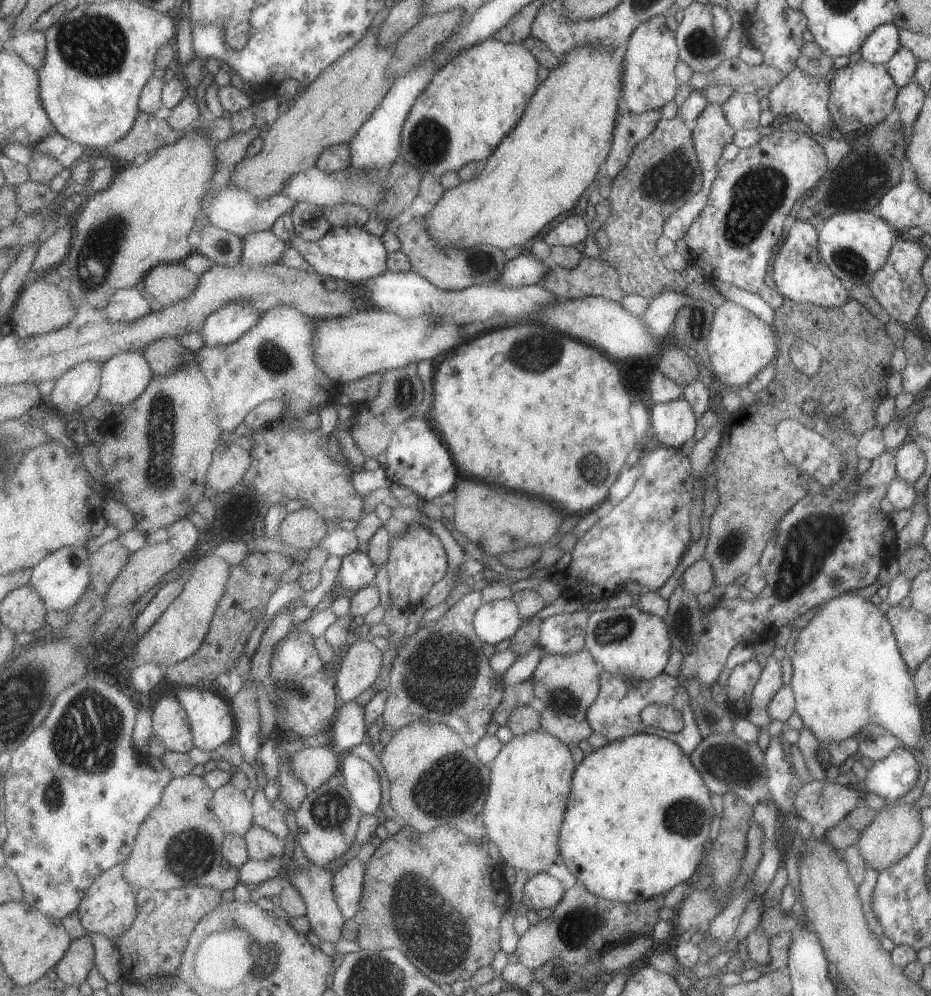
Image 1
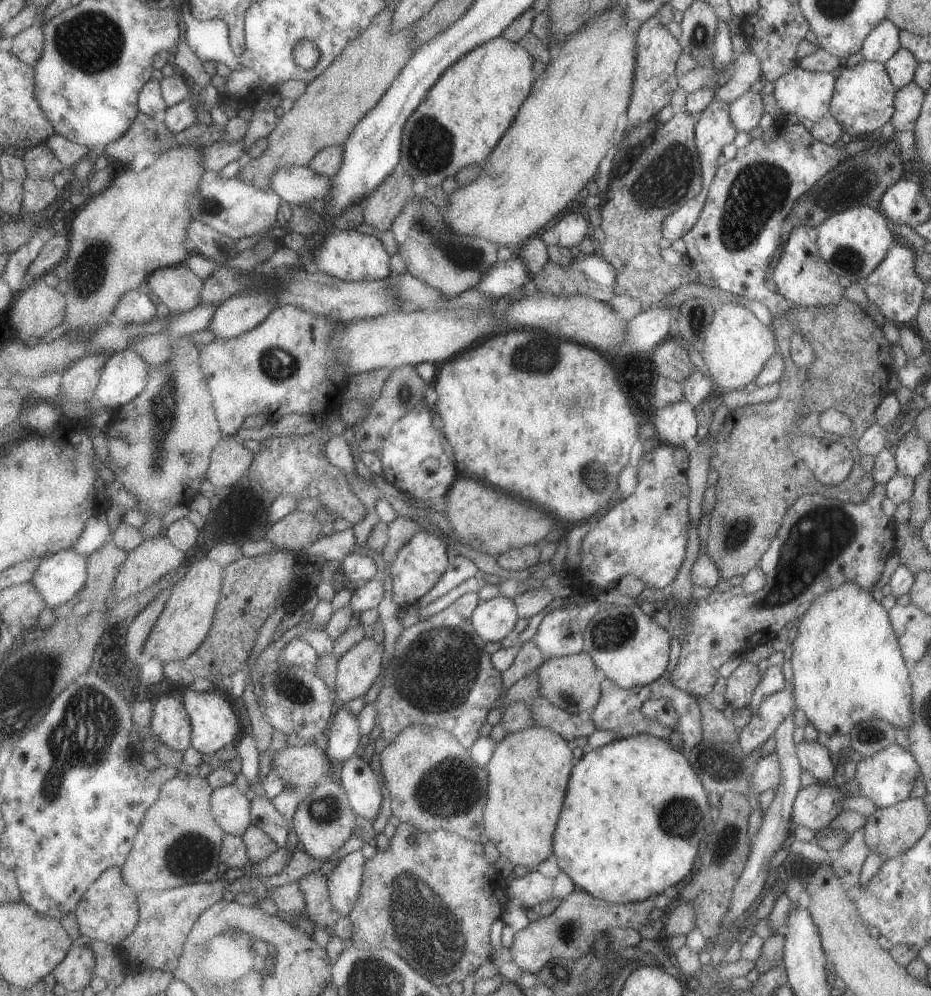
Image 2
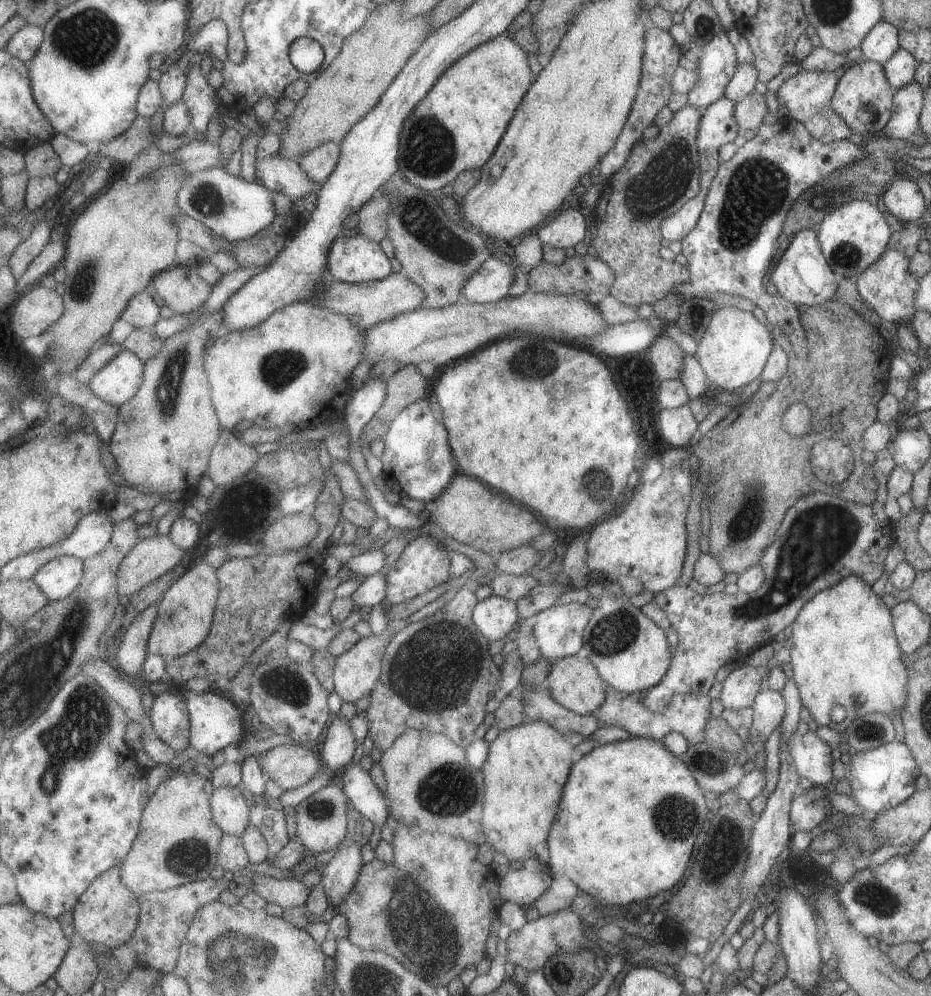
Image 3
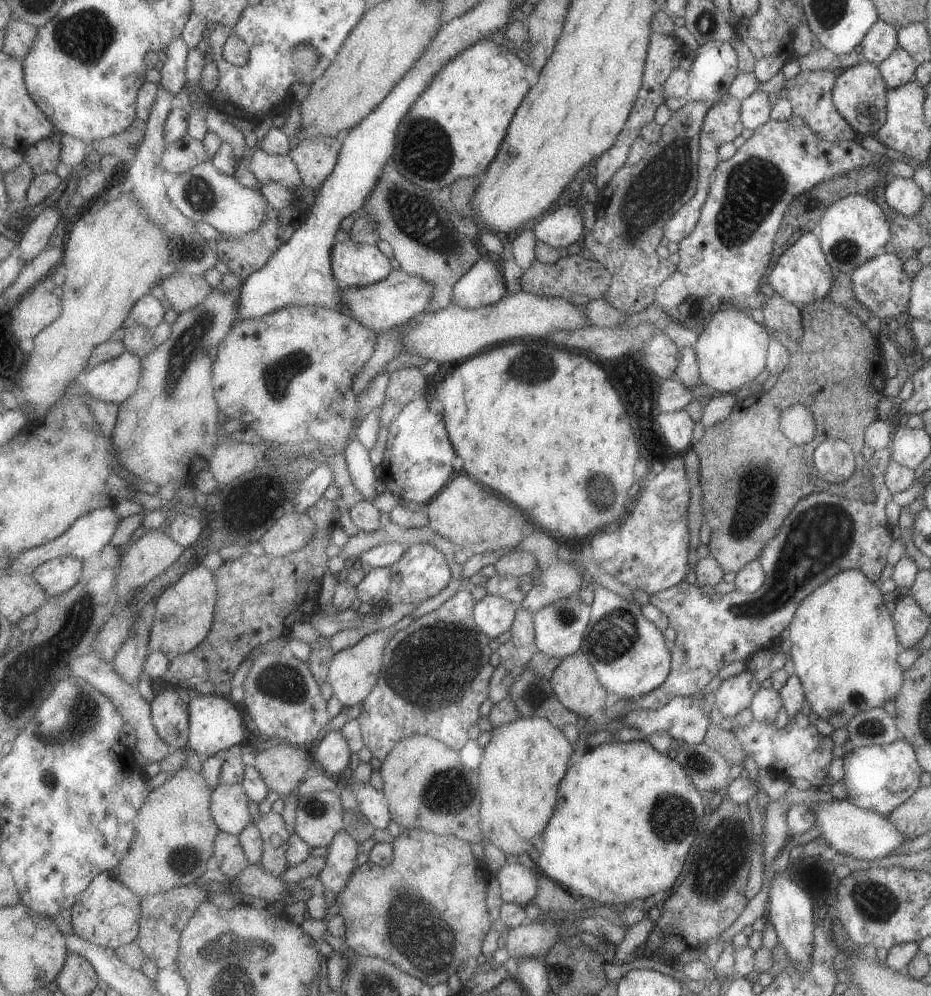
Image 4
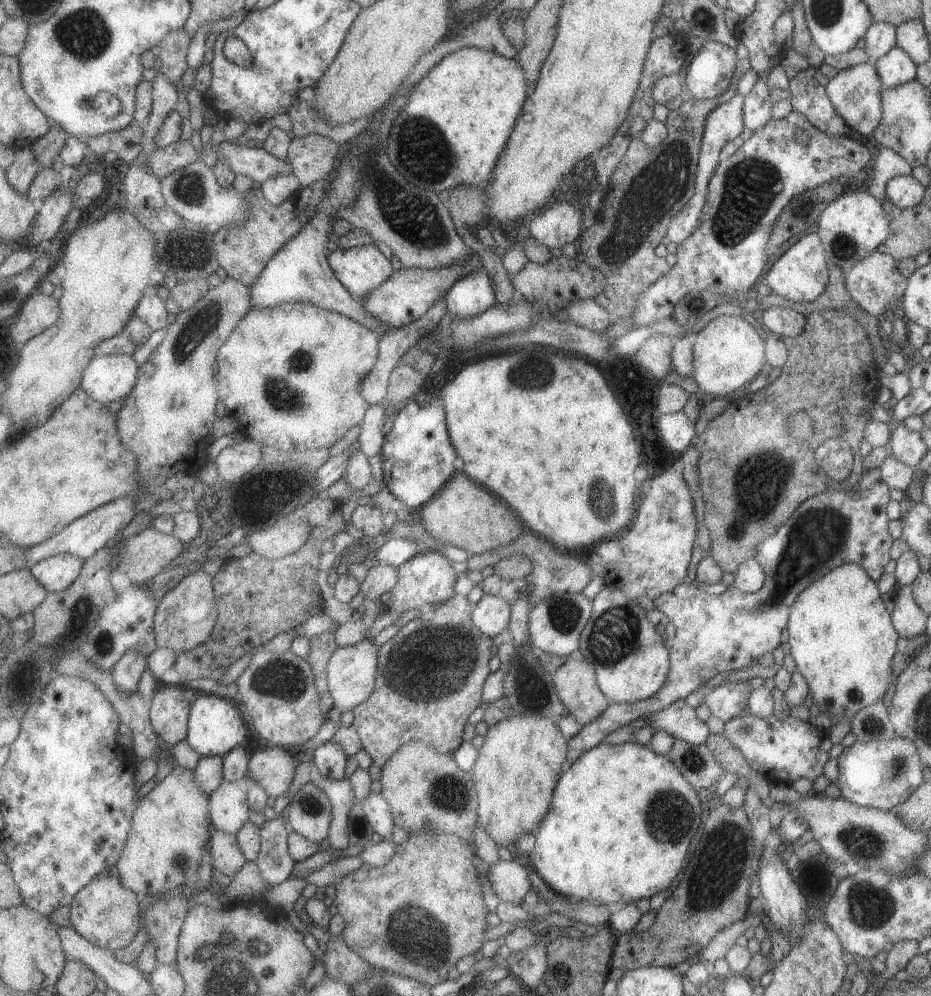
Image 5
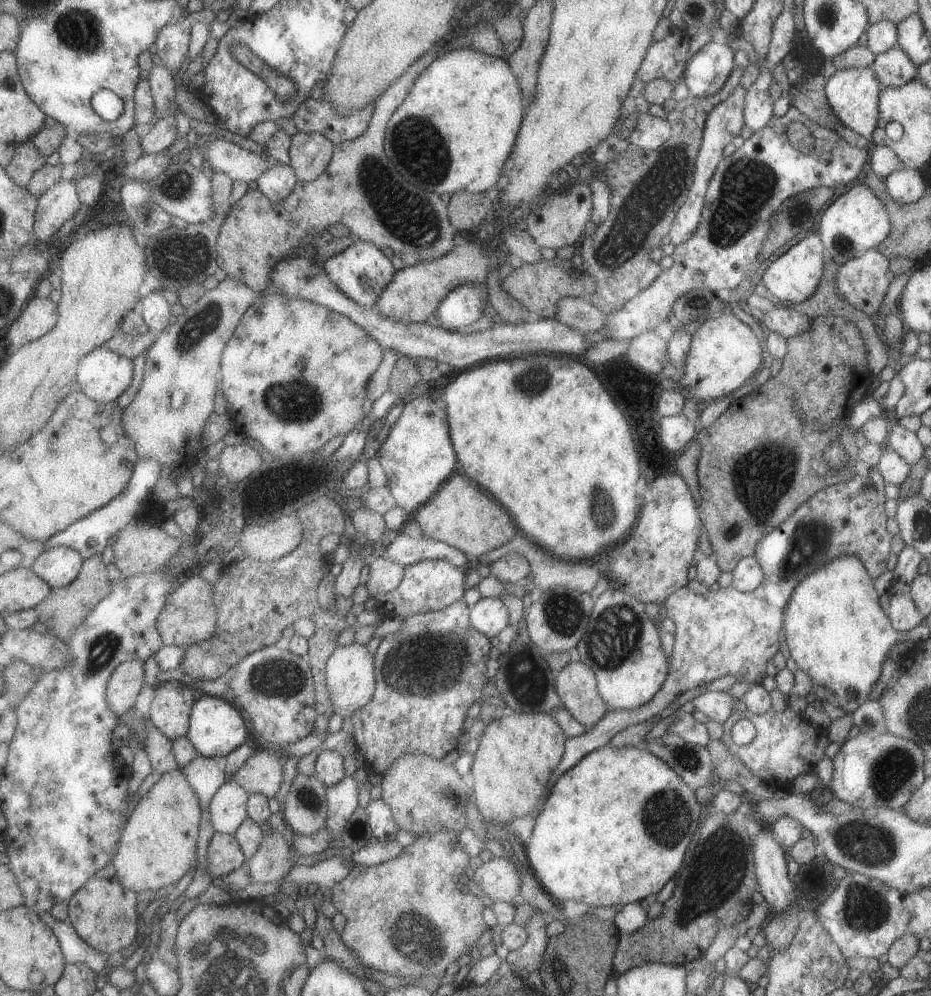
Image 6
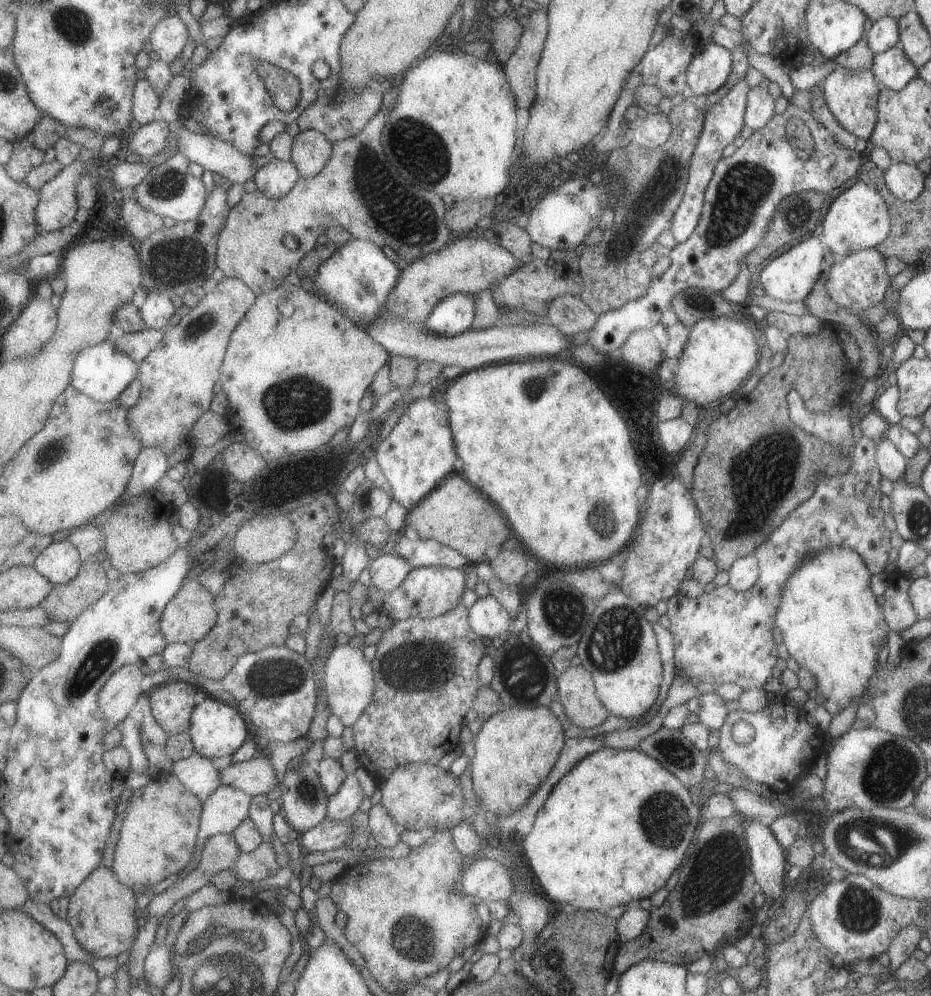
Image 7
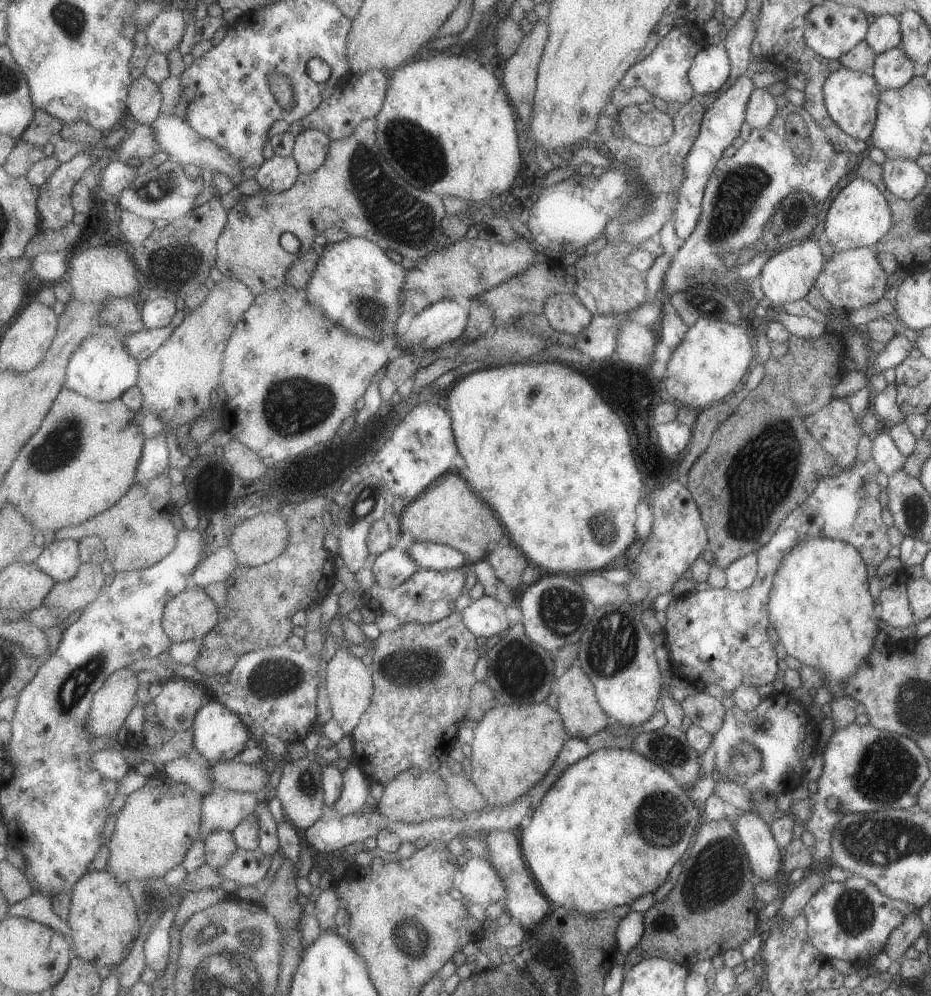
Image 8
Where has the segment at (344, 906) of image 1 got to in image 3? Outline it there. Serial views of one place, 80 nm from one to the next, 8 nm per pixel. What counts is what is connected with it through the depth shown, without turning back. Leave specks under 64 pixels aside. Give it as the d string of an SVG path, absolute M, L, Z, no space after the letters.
M345 838L337 849L335 858L323 870L321 883L331 907L339 909L353 893L364 865L361 846L355 840Z

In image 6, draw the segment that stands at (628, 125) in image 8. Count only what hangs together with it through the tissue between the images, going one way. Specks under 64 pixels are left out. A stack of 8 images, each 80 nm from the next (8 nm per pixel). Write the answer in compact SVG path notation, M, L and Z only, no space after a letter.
M647 112L637 115L636 126L628 136L629 143L639 148L655 150L669 138L670 126L665 118L660 119Z

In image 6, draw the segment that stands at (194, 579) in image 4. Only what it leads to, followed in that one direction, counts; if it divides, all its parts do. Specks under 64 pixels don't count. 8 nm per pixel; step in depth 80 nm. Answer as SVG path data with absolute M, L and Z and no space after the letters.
M194 575L169 596L158 620L159 632L165 645L188 648L213 638L218 625L214 593L215 588L203 575Z

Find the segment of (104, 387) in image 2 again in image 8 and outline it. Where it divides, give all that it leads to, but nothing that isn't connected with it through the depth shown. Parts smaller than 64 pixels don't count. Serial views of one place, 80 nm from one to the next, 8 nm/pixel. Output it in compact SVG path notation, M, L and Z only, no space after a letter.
M99 327L94 336L81 344L72 356L65 387L95 401L112 401L121 398L129 388L137 387L139 375L140 360L128 351L123 341L110 336L105 327Z

